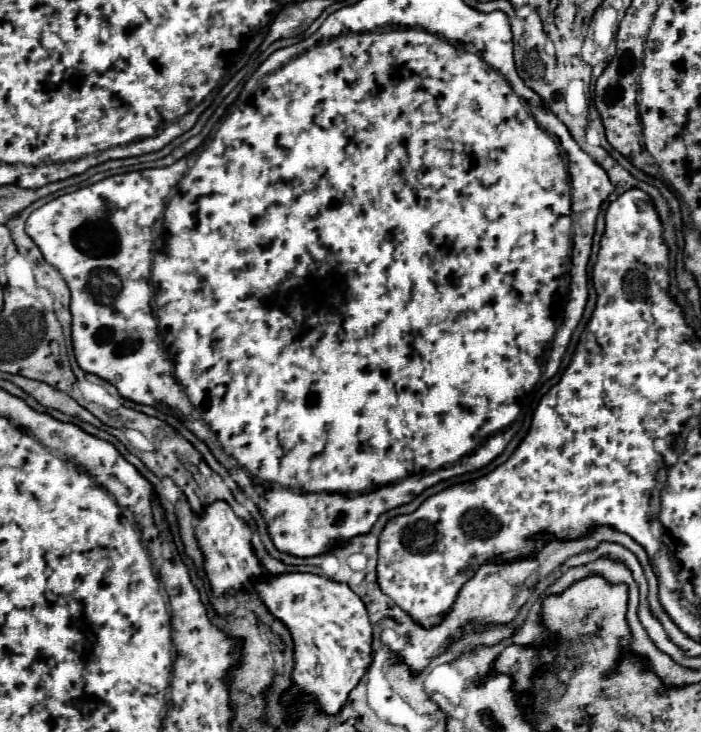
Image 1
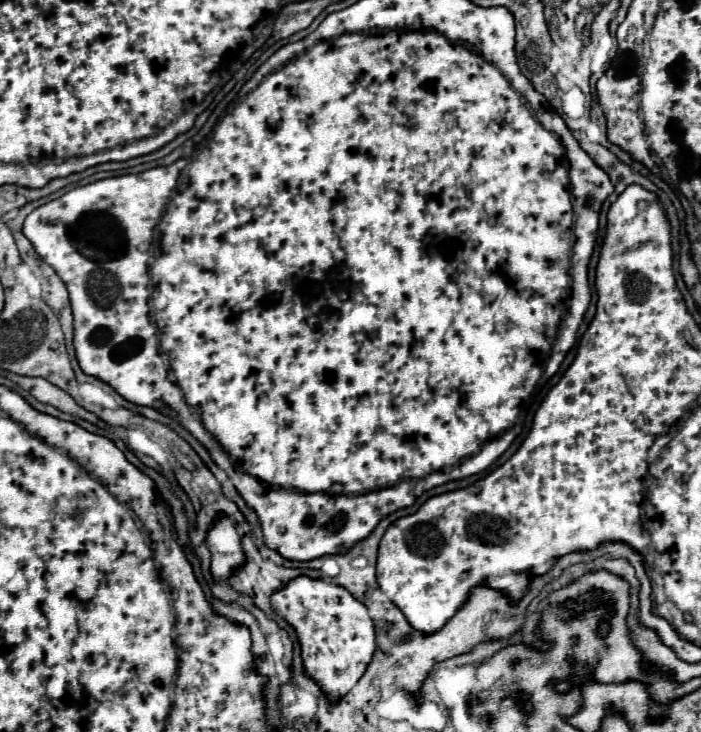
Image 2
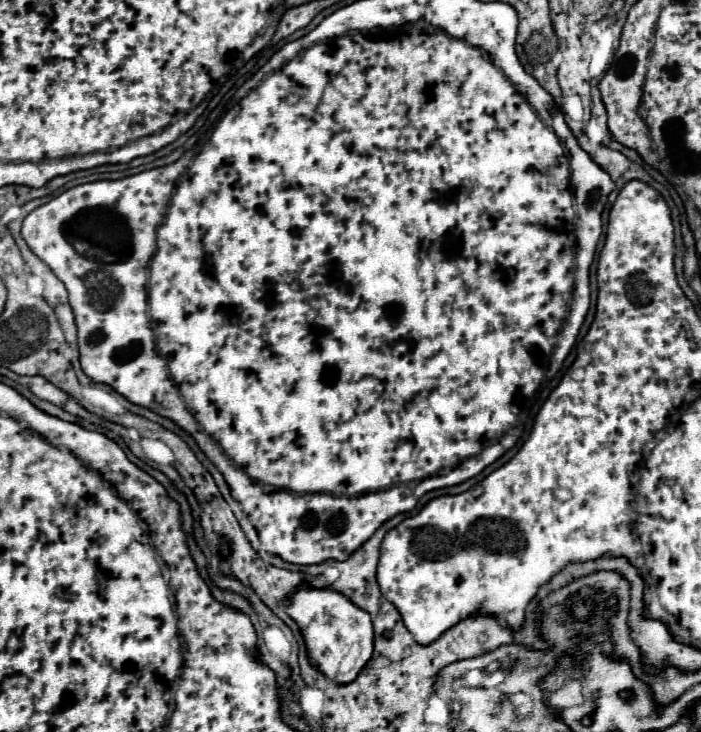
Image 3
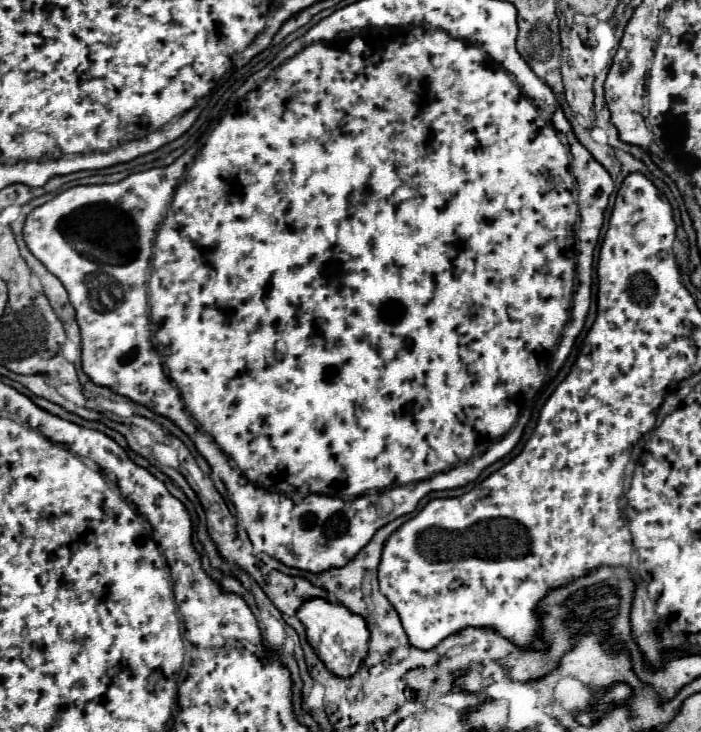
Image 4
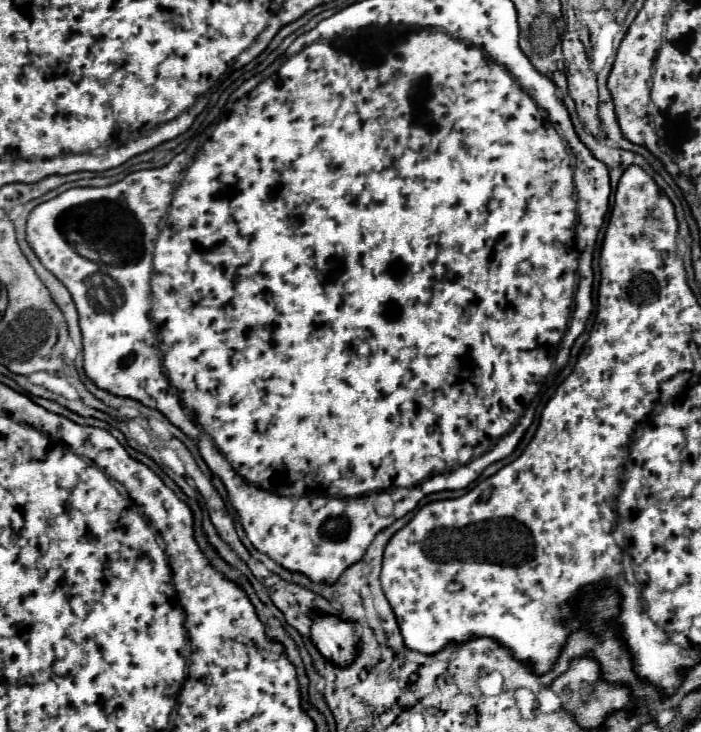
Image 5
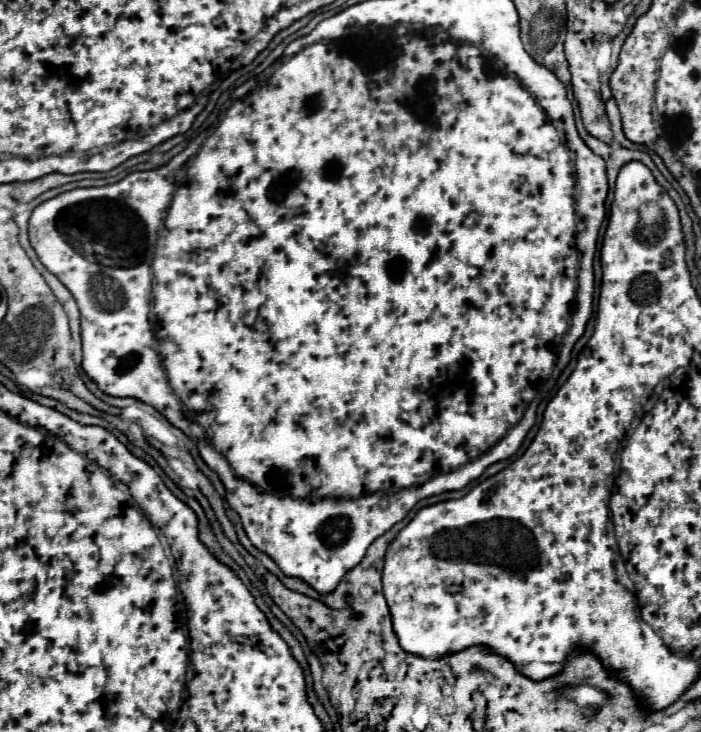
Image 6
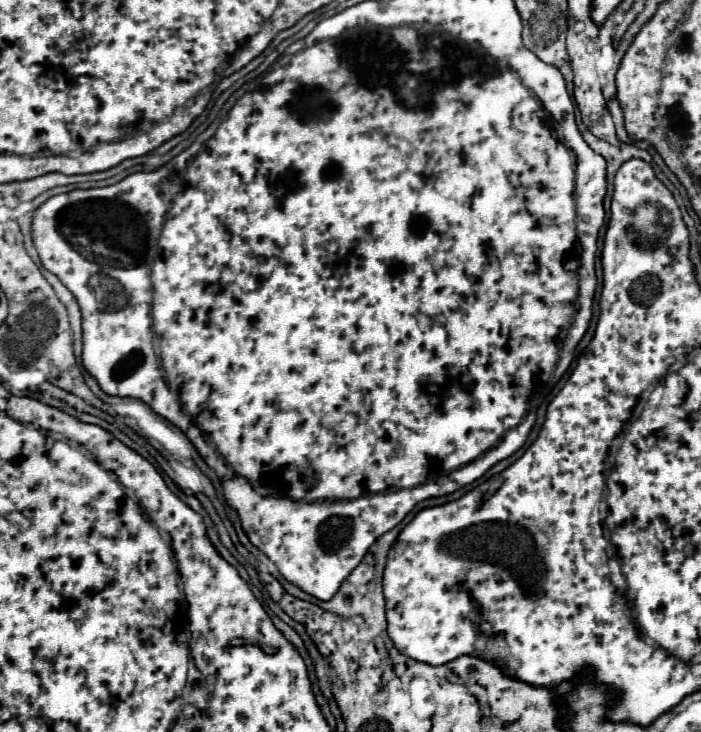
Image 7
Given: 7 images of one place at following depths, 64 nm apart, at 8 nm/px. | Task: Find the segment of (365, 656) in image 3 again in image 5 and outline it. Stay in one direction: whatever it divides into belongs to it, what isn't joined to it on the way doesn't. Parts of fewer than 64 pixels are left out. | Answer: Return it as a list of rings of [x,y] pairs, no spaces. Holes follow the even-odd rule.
[[[318,616],[310,634],[320,654],[338,666],[350,664],[358,654],[356,624],[346,622],[340,616]]]

